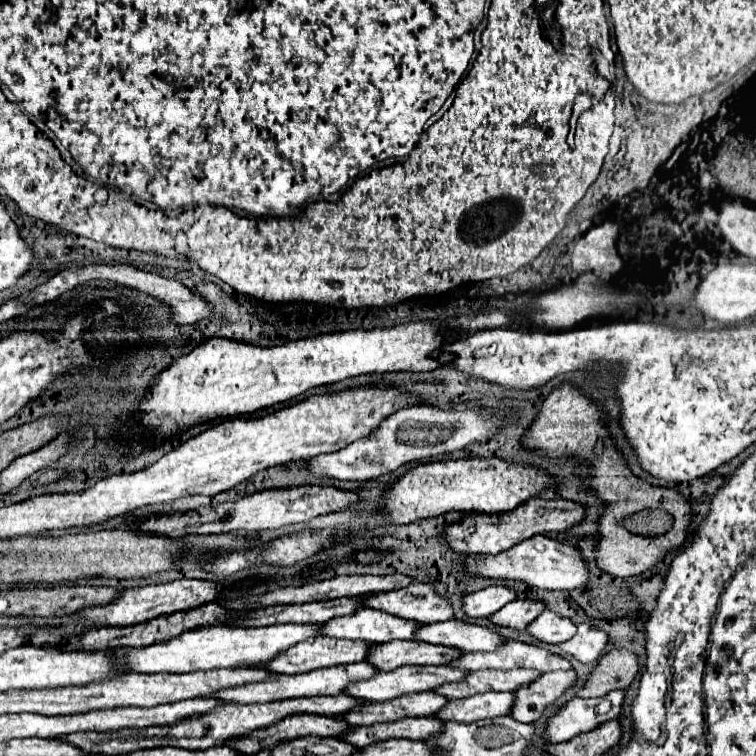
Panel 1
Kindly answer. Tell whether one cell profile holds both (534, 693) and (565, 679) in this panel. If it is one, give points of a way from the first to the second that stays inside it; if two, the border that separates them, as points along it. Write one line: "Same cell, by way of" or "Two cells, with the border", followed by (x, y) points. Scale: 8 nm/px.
Same cell, by way of (548, 683)

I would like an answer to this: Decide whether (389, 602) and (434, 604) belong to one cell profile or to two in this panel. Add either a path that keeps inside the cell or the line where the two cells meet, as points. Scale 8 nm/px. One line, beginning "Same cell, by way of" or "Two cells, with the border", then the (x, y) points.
Same cell, by way of (412, 606)

